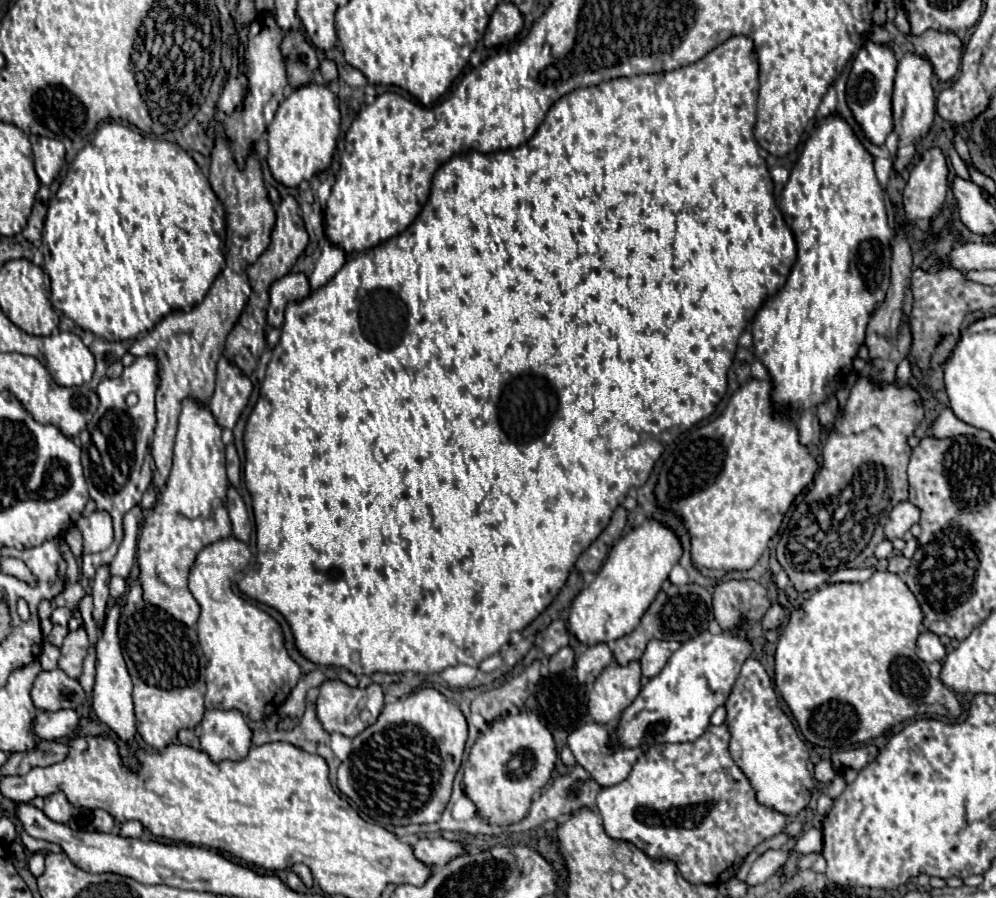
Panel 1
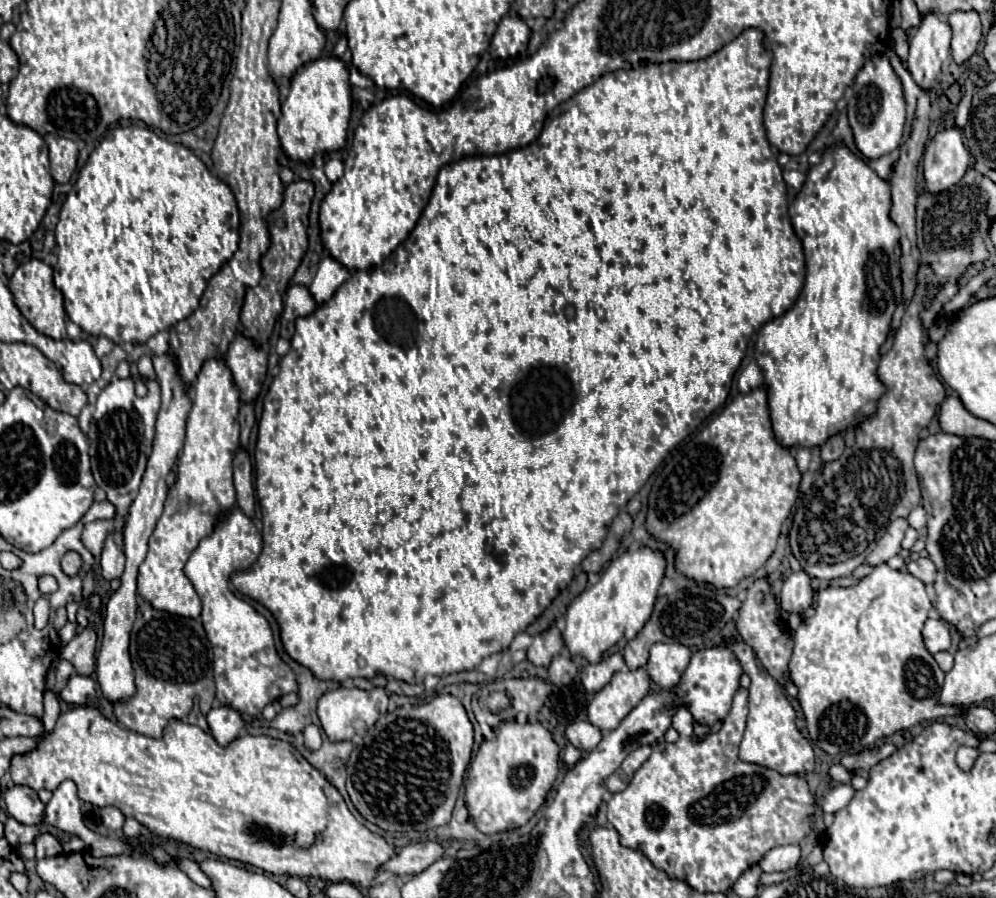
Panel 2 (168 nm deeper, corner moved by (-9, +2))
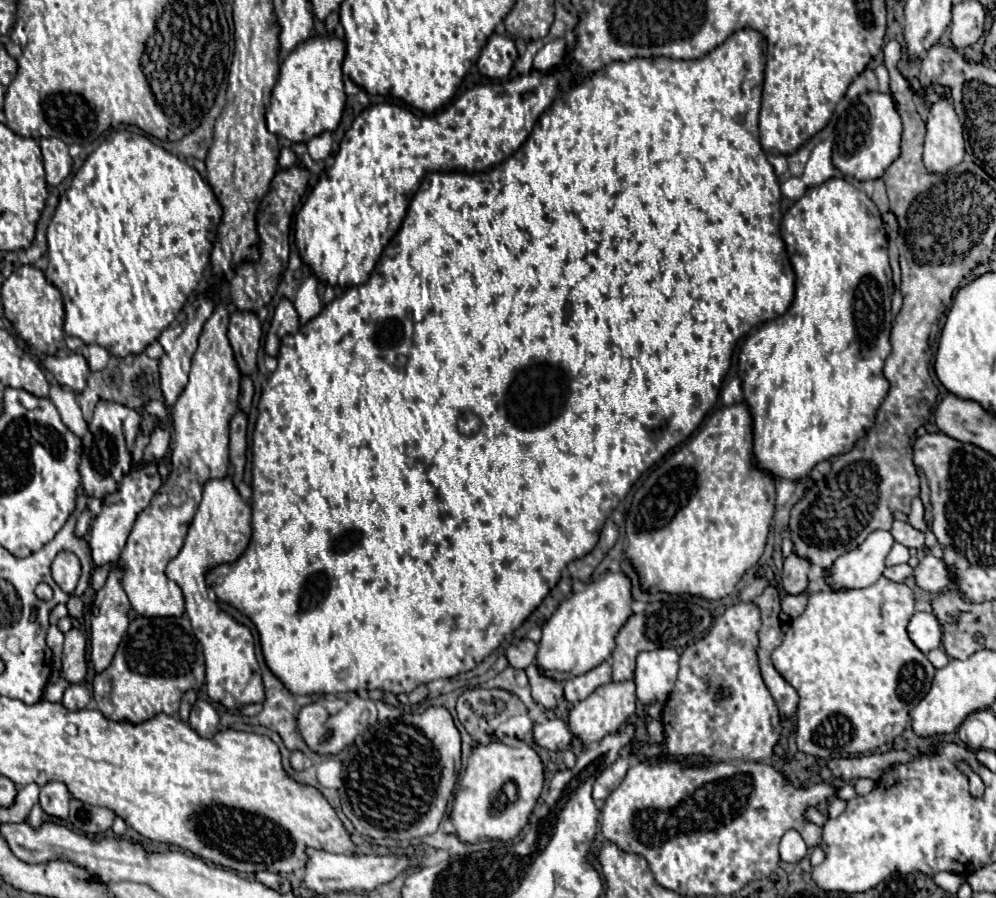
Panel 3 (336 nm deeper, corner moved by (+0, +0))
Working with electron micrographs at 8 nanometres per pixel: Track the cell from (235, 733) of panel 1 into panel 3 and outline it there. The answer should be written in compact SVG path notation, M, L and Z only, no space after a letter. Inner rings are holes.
M196 700L196 704L190 710L190 720L188 724L200 734L200 736L212 736L212 732L218 730L218 714L212 708L208 700Z

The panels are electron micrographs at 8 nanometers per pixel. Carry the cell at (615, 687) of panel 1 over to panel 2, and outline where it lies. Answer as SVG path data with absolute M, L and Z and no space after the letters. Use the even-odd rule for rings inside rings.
M645 668L615 672L591 700L587 708L589 722L603 732L619 726L619 722L647 696L651 678Z

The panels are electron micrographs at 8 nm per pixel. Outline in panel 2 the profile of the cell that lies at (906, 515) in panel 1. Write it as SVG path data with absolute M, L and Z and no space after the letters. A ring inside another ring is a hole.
M895 518L895 520L887 526L883 538L877 542L877 550L873 550L873 554L869 554L869 558L865 560L865 564L877 566L877 564L889 560L891 556L899 554L899 550L901 550L901 540L903 540L907 528L909 528L907 518Z

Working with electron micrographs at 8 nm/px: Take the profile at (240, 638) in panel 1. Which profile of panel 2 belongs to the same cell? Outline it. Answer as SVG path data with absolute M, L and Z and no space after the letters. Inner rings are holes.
M237 508L225 516L211 536L203 538L185 564L185 574L203 602L203 626L215 654L215 696L223 706L257 716L263 708L289 692L297 692L295 672L281 660L273 642L273 630L249 602L231 590L231 574L249 568L261 554L261 534L251 518Z

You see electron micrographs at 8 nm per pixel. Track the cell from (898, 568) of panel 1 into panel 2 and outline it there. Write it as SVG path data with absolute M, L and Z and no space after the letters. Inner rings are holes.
M915 558L907 564L907 572L913 574L915 578L919 578L921 582L925 584L931 584L933 582L933 562L929 562L929 558Z

